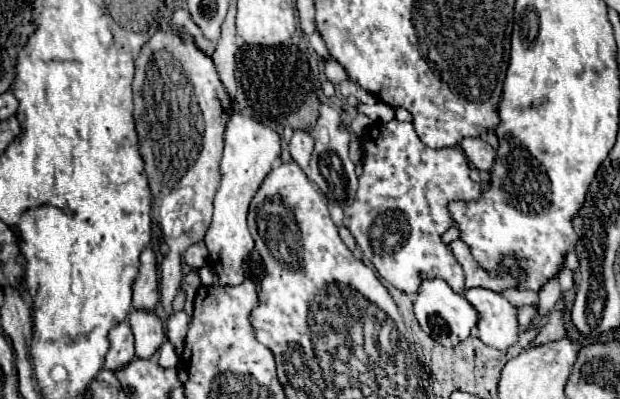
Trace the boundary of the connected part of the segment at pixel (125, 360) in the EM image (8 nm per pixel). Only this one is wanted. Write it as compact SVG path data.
M120 322L110 330L110 350L104 360L104 368L110 372L122 370L134 360L134 336L128 322Z

